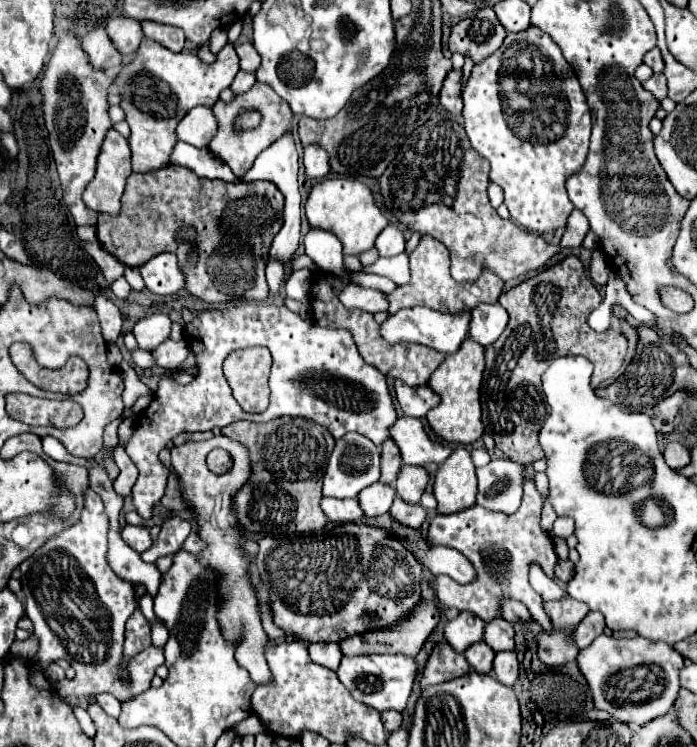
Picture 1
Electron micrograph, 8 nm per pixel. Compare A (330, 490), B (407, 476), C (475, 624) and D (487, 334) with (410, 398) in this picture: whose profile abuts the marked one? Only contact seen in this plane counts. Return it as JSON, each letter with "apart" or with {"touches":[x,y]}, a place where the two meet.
{"A":"apart","B":"apart","C":"apart","D":"apart"}

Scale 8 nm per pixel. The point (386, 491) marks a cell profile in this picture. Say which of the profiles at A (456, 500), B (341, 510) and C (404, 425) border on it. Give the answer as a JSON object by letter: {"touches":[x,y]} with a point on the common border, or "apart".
{"A":"apart","B":{"touches":[360,506]},"C":"apart"}

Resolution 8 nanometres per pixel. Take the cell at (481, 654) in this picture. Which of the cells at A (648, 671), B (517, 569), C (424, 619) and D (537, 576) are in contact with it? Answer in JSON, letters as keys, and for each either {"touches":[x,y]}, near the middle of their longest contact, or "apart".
{"A":"apart","B":"apart","C":"apart","D":"apart"}

